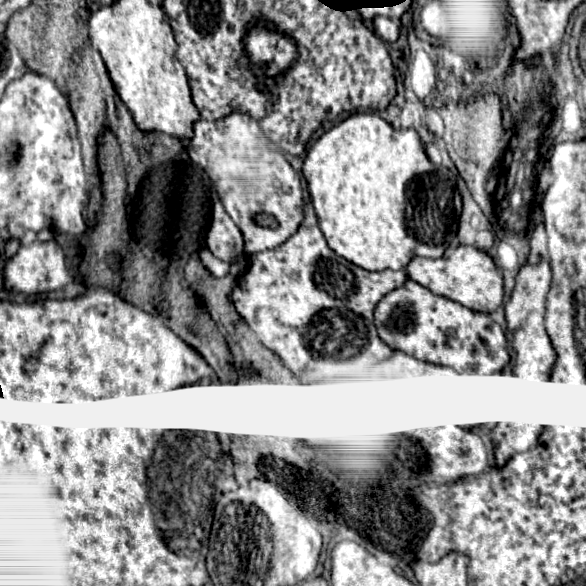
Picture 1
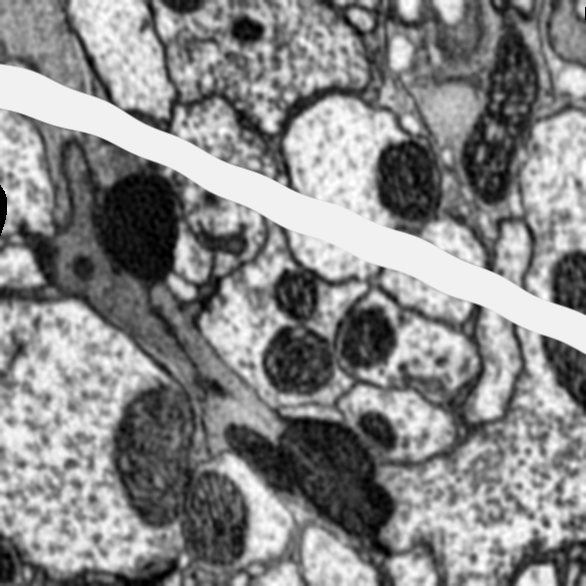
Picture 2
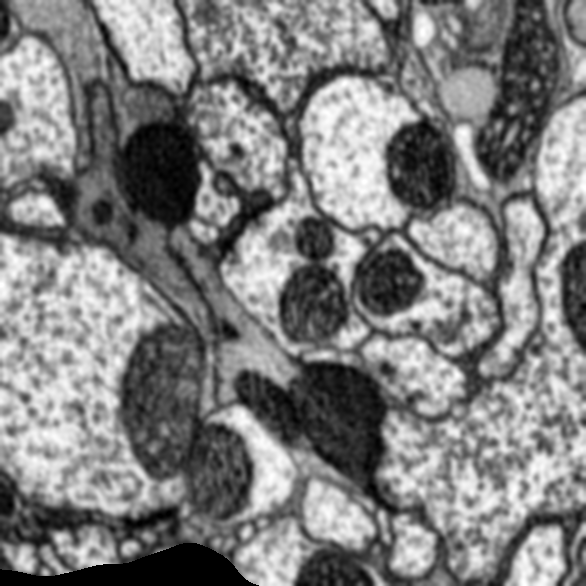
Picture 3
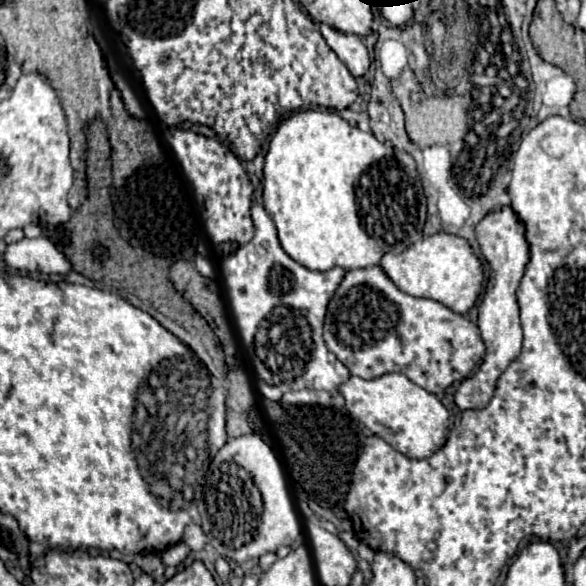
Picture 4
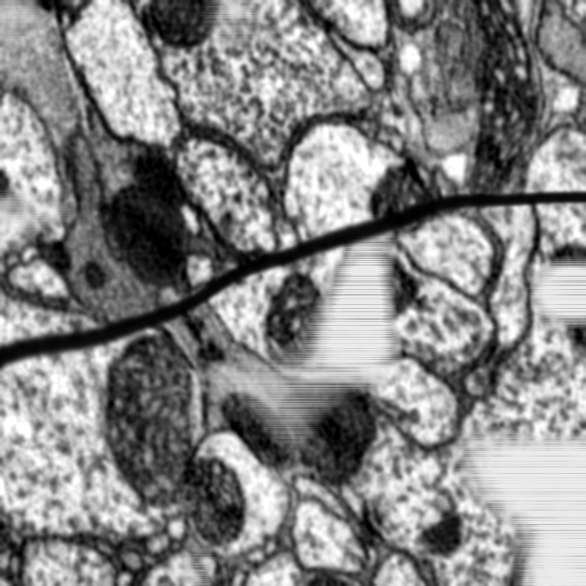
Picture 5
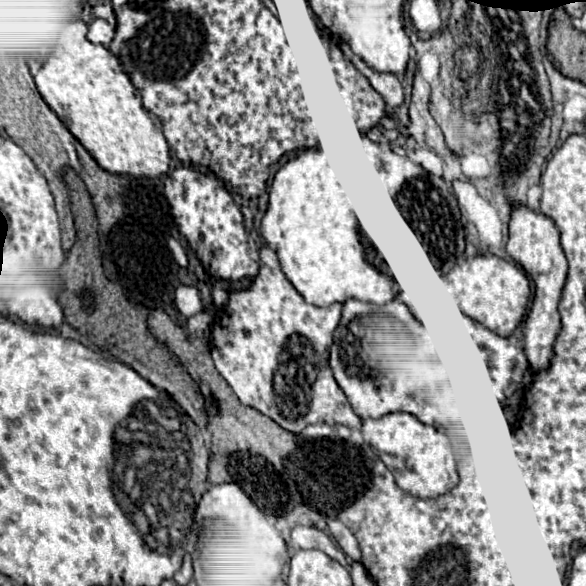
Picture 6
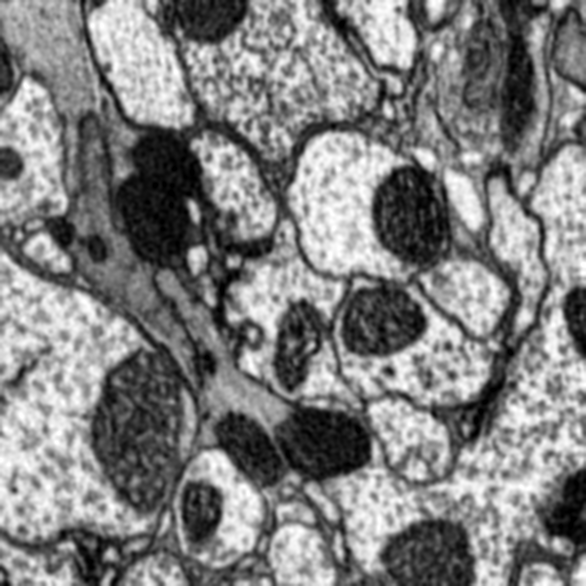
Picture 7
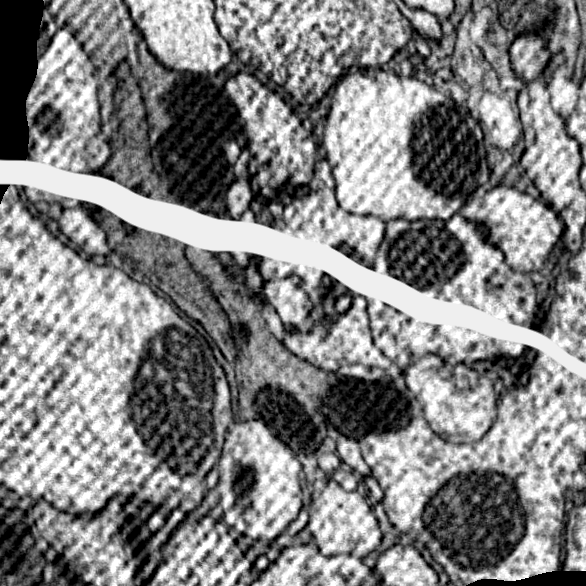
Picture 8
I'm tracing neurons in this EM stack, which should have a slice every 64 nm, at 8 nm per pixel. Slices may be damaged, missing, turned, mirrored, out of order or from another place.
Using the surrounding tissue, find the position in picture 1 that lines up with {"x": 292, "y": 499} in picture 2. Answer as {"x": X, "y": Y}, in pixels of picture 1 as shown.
{"x": 320, "y": 517}

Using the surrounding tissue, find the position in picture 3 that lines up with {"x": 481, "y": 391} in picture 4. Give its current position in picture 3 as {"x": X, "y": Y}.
{"x": 501, "y": 362}

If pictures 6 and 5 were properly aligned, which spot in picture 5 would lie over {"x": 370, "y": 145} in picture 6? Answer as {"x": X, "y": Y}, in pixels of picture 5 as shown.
{"x": 352, "y": 132}

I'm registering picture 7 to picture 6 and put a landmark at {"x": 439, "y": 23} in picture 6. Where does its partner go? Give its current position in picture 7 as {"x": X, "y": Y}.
{"x": 446, "y": 18}

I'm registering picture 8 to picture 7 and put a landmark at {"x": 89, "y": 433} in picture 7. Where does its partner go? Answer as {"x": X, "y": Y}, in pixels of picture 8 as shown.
{"x": 128, "y": 411}

